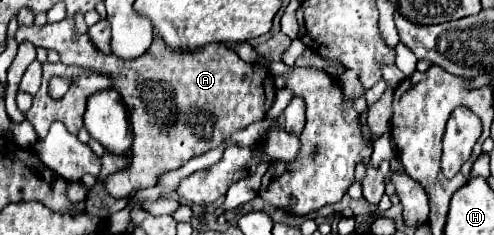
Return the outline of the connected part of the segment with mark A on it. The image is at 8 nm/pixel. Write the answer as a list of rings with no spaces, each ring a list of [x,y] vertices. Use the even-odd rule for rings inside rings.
[[[64,19],[60,23],[46,23],[44,27],[38,27],[36,23],[30,27],[18,25],[16,41],[18,43],[30,41],[34,47],[54,49],[60,53],[60,61],[66,65],[80,65],[84,69],[100,71],[100,73],[106,73],[112,77],[114,89],[122,95],[122,101],[128,109],[128,117],[130,117],[130,125],[132,125],[132,133],[134,133],[134,143],[132,143],[134,157],[132,157],[130,169],[112,173],[104,181],[106,193],[114,199],[124,199],[134,189],[154,187],[154,183],[158,181],[158,177],[162,173],[180,169],[188,159],[204,155],[206,151],[220,145],[232,133],[246,129],[254,121],[264,119],[268,107],[272,105],[274,95],[276,95],[274,81],[264,65],[244,63],[234,51],[230,51],[224,45],[206,45],[206,49],[180,51],[180,49],[168,49],[168,45],[164,45],[164,39],[154,35],[148,53],[144,53],[138,59],[124,61],[116,55],[102,57],[102,53],[90,41],[88,33],[76,37],[74,19]]]

